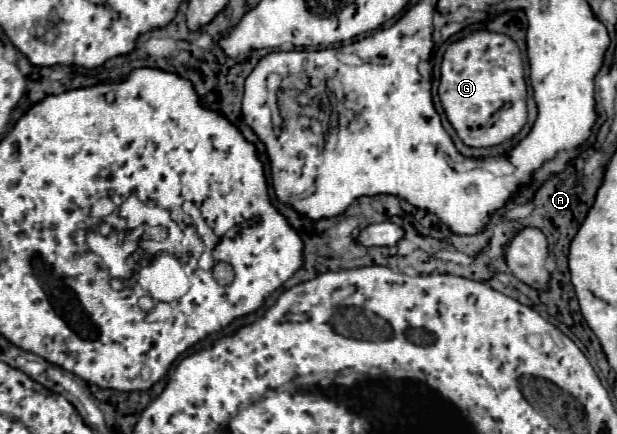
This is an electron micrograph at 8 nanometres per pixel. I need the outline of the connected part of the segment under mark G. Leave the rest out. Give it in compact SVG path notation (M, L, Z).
M478 30L448 46L442 60L440 100L464 144L486 148L500 144L526 124L526 82L522 56L506 34Z

